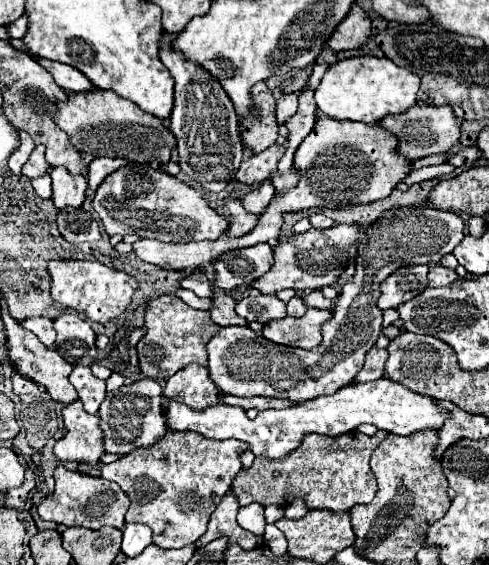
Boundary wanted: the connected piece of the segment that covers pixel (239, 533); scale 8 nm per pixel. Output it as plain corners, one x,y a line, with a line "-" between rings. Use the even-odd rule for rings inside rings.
227,492
221,502
217,504
215,512
211,514
211,520
209,520
209,526
207,526
207,532
197,540
197,546
203,546
203,544
209,544
211,540
215,538
221,538
221,536
227,536
229,542
237,542
239,546
243,548
255,548
257,544
263,542
263,538
243,530
239,524
237,524
237,512
239,512
239,500
233,492

